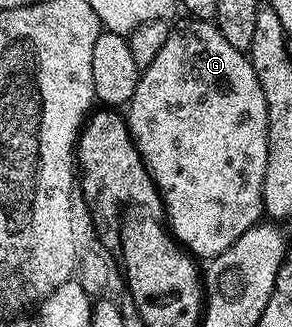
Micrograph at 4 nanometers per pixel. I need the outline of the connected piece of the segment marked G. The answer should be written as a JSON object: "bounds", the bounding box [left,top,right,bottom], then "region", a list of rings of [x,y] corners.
{"bounds":[125,19,267,259],"region":[[[187,19],[184,25],[176,24],[172,28],[169,39],[165,39],[165,47],[161,47],[157,59],[153,59],[153,63],[149,63],[149,67],[140,72],[137,87],[125,106],[125,120],[137,151],[143,156],[143,166],[151,172],[155,188],[159,190],[159,196],[163,198],[166,220],[171,220],[170,232],[188,254],[194,255],[196,258],[203,257],[202,259],[221,255],[221,251],[225,251],[230,245],[237,243],[237,239],[241,239],[241,235],[245,235],[245,231],[260,224],[261,218],[264,216],[263,184],[265,183],[265,163],[267,162],[265,95],[261,92],[261,83],[257,79],[257,71],[253,71],[250,56],[244,50],[230,45],[215,24],[210,21]]]}

